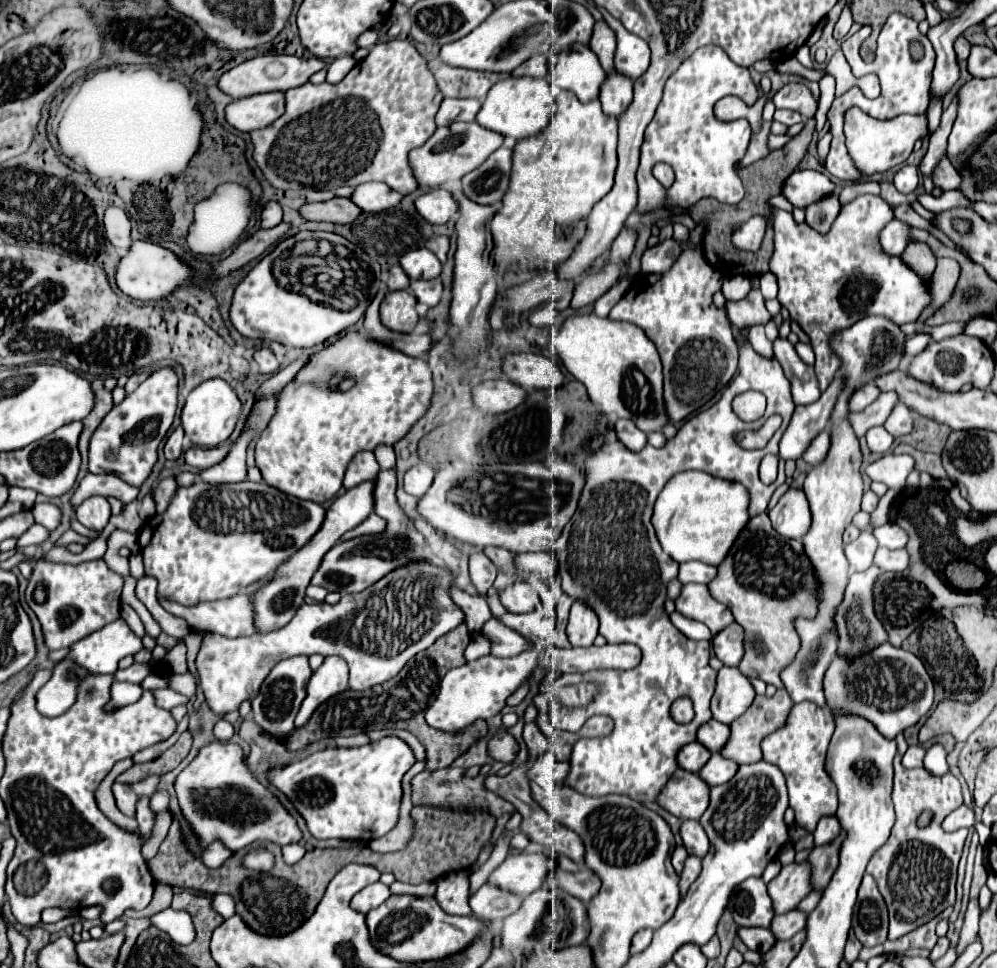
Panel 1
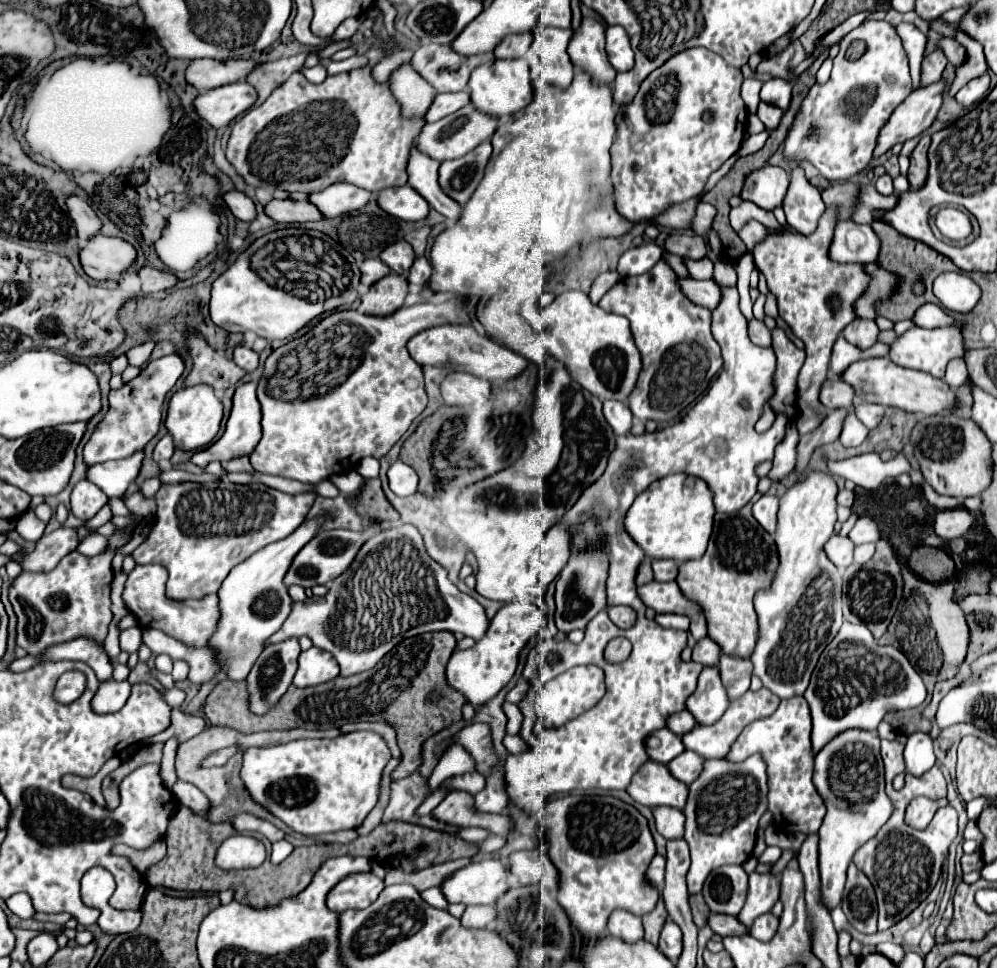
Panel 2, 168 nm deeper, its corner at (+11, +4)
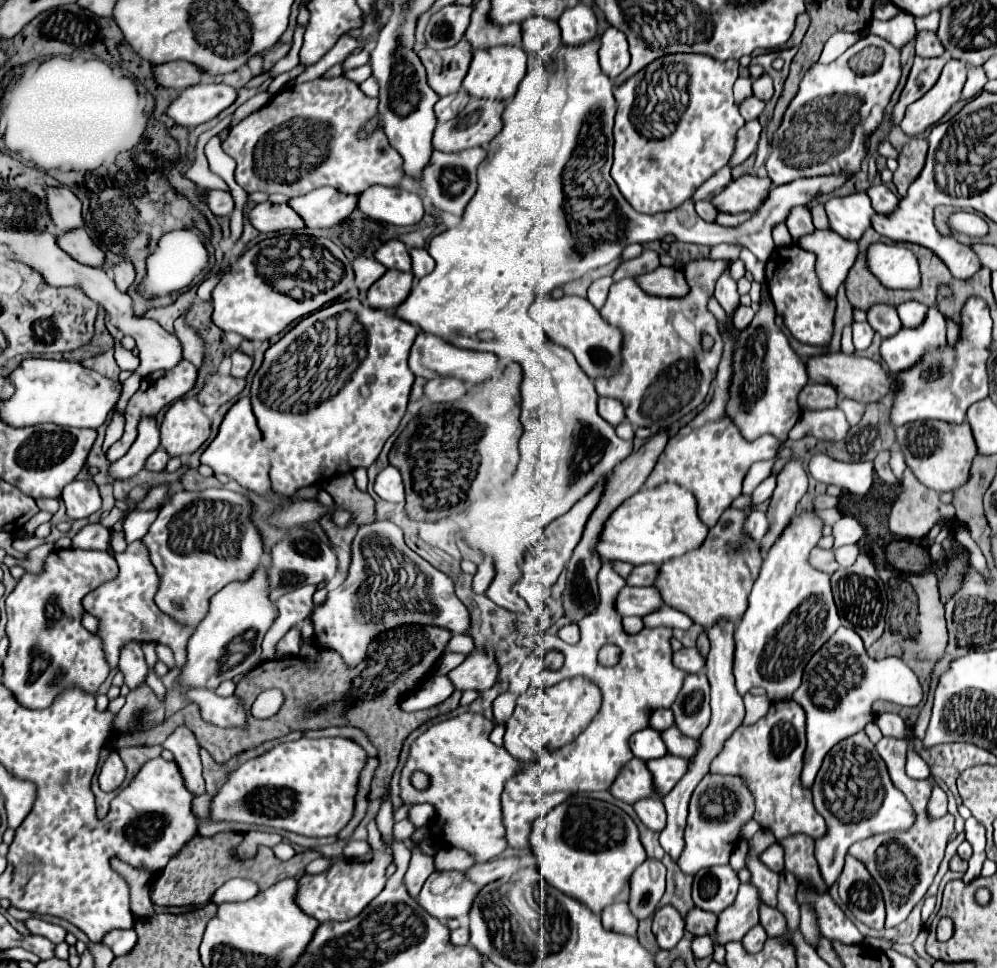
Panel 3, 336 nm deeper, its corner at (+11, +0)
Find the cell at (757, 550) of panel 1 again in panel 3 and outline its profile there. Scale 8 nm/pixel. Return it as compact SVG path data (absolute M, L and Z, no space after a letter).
M727 508L719 522L709 528L705 542L697 550L689 550L659 566L653 586L659 590L661 600L667 602L667 606L685 612L693 622L705 626L705 630L721 618L737 622L747 610L747 596L759 574L763 558L757 544L741 532L745 516L747 514L743 510Z

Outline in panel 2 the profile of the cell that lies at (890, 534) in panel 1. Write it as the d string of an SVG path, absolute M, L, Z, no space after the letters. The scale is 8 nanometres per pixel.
M861 516L853 530L849 532L849 538L853 538L855 544L865 544L865 542L877 542L881 538L881 532L877 524L869 516Z

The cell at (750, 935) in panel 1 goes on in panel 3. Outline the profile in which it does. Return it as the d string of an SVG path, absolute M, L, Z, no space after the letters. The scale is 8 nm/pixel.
M695 908L695 910L689 910L689 914L685 916L685 928L691 932L691 934L713 934L713 926L717 922L717 916L713 912L705 912L701 908Z

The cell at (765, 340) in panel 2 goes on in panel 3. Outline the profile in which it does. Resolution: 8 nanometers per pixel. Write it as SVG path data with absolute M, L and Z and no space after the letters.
M739 304L739 306L733 310L731 318L733 318L733 324L735 324L737 328L745 328L745 326L749 326L749 322L753 320L753 314L755 314L755 312L753 312L749 306Z

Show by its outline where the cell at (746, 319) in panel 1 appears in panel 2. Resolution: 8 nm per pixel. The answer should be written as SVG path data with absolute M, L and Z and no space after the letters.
M681 278L681 290L685 290L685 296L709 310L715 310L721 302L721 288L713 280L693 280Z

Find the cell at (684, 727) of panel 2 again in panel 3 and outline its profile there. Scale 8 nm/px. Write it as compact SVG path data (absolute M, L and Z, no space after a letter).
M665 708L653 710L651 716L649 716L649 728L661 732L661 730L665 730L667 726L673 726L673 712L671 712L671 710L665 710Z

